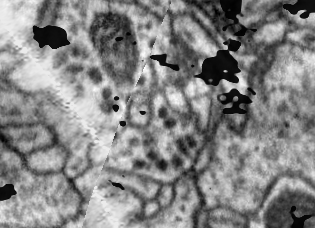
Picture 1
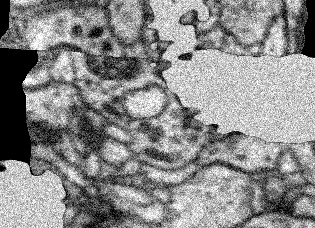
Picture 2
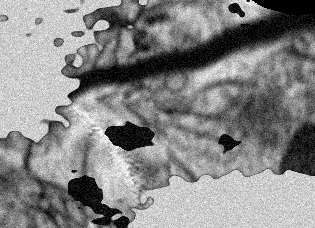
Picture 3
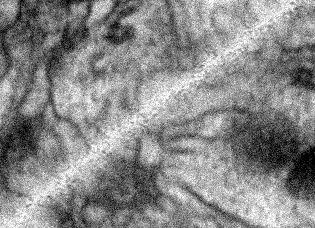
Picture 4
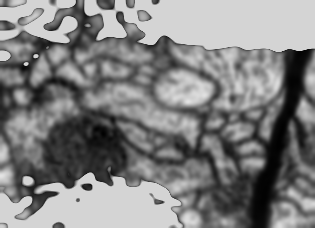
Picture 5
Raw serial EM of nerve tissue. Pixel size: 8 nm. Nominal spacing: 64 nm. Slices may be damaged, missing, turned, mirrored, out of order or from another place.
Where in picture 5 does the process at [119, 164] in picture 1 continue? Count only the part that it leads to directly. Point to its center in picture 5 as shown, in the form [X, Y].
[249, 64]

